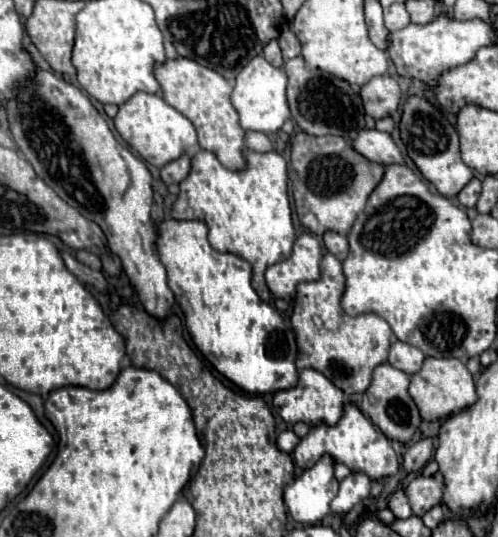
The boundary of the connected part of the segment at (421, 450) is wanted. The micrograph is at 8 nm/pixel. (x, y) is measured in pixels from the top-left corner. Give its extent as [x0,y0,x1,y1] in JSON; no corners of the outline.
[403,439,433,473]

